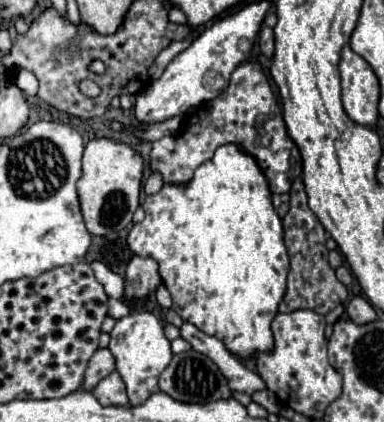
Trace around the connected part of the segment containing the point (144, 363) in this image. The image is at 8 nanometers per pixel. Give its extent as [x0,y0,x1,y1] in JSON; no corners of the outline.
[109,310,173,404]

